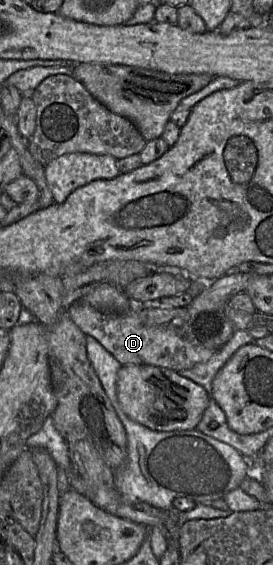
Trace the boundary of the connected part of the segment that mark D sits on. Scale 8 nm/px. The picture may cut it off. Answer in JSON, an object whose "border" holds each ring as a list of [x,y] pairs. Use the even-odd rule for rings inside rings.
{"border":[[[76,300],[65,313],[86,335],[94,337],[107,349],[122,365],[154,365],[168,368],[174,371],[190,369],[196,364],[207,361],[216,350],[193,344],[184,339],[179,329],[162,329],[145,325],[139,318],[139,310],[142,306],[136,306],[128,313],[116,314],[101,312],[91,306],[86,300]]]}

